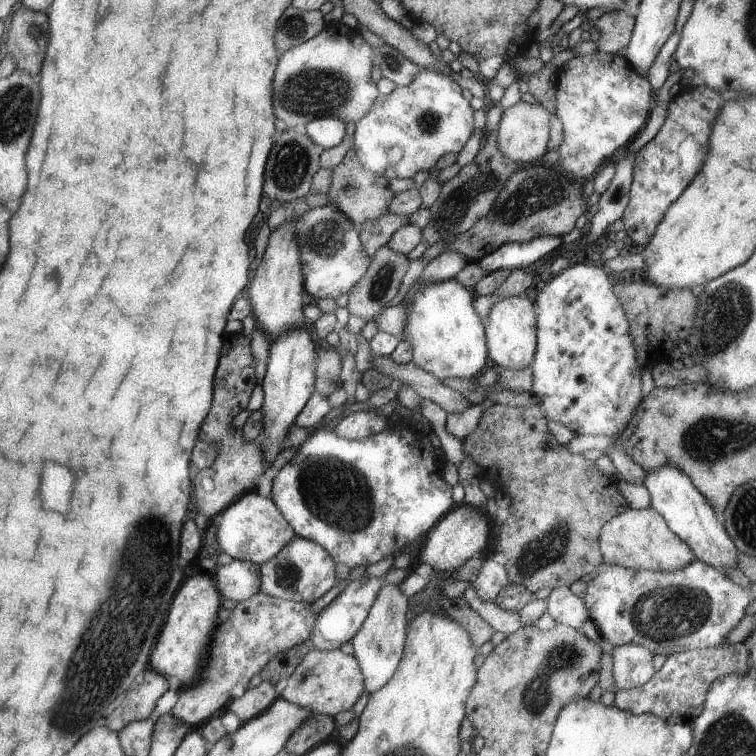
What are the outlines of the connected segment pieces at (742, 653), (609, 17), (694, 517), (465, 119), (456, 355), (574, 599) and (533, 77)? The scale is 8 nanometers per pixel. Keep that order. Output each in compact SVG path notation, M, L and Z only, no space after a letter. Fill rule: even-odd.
M739 643L674 653L646 684L619 689L615 693L613 705L635 715L650 713L667 722L692 722L702 712L708 689L717 678L730 673L748 673L754 677L749 651L746 643Z
M614 10L600 16L592 23L599 33L596 42L597 51L617 55L630 42L634 24L635 18L625 10Z
M666 464L654 472L646 472L642 486L650 494L650 507L665 517L666 524L689 545L698 561L716 568L724 575L728 570L738 567L739 551L734 540L728 536L724 525L718 522L712 503L680 468Z
M421 68L408 82L408 86L396 87L387 96L379 97L374 106L362 116L361 120L355 123L355 134L351 148L356 150L358 160L365 168L374 174L382 174L386 179L405 179L413 180L418 172L432 172L438 160L442 156L449 154L459 154L469 143L474 132L474 118L472 118L472 108L470 102L466 102L462 88L452 82L442 72L436 72L432 68Z
M456 278L438 282L438 284L430 284L424 288L416 288L414 283L406 294L405 300L410 300L411 305L408 309L408 318L406 318L405 334L401 338L412 344L411 362L413 364L420 366L442 381L453 378L466 380L466 378L482 376L478 370L482 370L486 366L489 354L486 354L486 334L484 334L482 318L478 316L478 312L472 306L472 302L474 302L472 290L462 286Z
M570 587L554 589L547 600L547 612L556 623L578 630L589 619L583 600L573 594Z
M564 49L556 56L553 56L552 60L545 63L542 66L542 70L538 72L530 73L523 78L528 82L528 92L538 100L539 104L542 104L550 114L556 110L556 103L554 102L554 94L556 94L555 84L552 84L552 75L556 74L556 70L572 60L575 54L573 50ZM556 68L556 70L555 70ZM555 70L555 71L554 71Z

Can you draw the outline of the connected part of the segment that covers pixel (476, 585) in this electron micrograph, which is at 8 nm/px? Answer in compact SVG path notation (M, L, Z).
M484 558L482 568L472 586L481 600L495 602L500 590L509 583L505 566L494 562L492 558Z

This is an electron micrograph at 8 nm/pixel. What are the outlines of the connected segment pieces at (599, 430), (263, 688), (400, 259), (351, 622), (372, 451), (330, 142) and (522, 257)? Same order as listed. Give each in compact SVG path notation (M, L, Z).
M600 260L570 265L553 277L554 280L538 293L534 302L537 311L537 353L534 363L529 365L534 378L531 392L538 398L537 406L545 413L546 421L558 422L575 435L618 438L622 430L629 427L642 400L640 365L625 308L616 298L616 290L612 290L612 282L602 270Z
M268 681L254 689L244 689L241 695L229 704L227 710L233 712L241 723L252 720L255 716L261 715L278 699L274 691L275 686Z
M384 244L382 248L378 248L371 257L369 271L361 279L361 281L352 289L348 295L348 312L350 316L357 316L366 320L366 323L372 321L376 314L380 314L390 301L398 294L399 287L403 283L403 278L409 269L407 256L398 254L394 250L388 248L388 244Z
M360 576L356 580L346 581L344 590L320 612L316 628L313 629L310 639L311 646L323 651L333 651L339 649L345 642L350 643L364 627L364 623L369 617L370 608L381 594L382 586L384 586L382 577Z
M313 394L297 416L297 425L307 430L305 441L273 478L271 499L292 525L294 532L321 544L338 564L348 568L376 564L402 546L414 542L445 519L454 506L452 488L442 478L442 466L430 436L410 426L389 426L386 431L362 440L340 438L331 426L328 397Z
M325 117L312 120L304 133L322 149L338 146L346 134L346 122L335 117Z
M538 236L526 242L512 242L484 256L478 266L489 273L504 269L523 269L552 254L562 244L562 237L558 236Z

